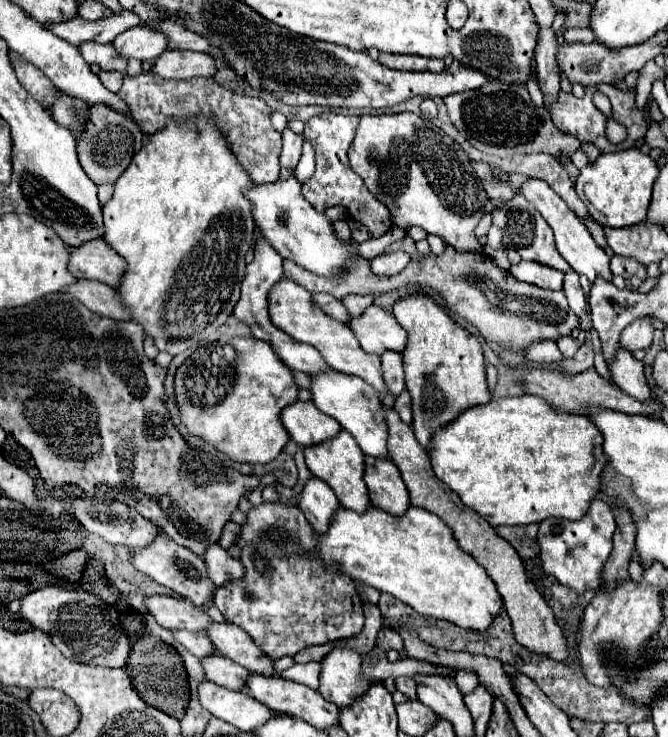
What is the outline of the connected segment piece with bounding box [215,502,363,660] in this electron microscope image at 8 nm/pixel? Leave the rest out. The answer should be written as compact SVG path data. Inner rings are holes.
M263 502L251 508L237 546L243 550L241 562L245 566L245 578L239 582L223 584L215 592L215 606L223 612L223 616L229 622L235 622L243 630L247 630L249 636L255 640L255 644L269 658L279 660L281 656L295 656L307 646L351 638L361 632L363 602L357 596L353 580L347 580L347 576L335 576L335 572L327 572L327 568L323 568L319 560L315 560L313 528L297 506ZM245 592L251 592L253 598L251 600L245 598Z

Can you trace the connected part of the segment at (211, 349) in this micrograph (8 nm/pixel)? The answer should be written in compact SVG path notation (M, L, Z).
M231 336L195 350L195 354L181 364L175 376L177 406L187 430L195 436L201 436L219 452L227 454L233 462L267 464L277 458L277 454L289 442L289 434L281 422L281 410L293 404L297 400L297 394L299 386L295 384L291 368L287 368L287 364L275 356L269 342L253 336Z

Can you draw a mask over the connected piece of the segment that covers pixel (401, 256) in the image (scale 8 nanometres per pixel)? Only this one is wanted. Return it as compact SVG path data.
M391 252L391 254L381 254L381 256L373 258L371 268L379 276L395 276L409 262L411 262L411 256L407 252Z

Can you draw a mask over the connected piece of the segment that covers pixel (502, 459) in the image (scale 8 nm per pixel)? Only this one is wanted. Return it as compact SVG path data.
M523 394L517 398L493 398L485 406L465 410L457 420L433 434L429 456L435 476L459 494L461 502L479 512L489 524L525 526L551 516L579 520L587 514L591 500L601 492L601 474L607 464L601 442L601 432L587 416L557 410L539 396Z

